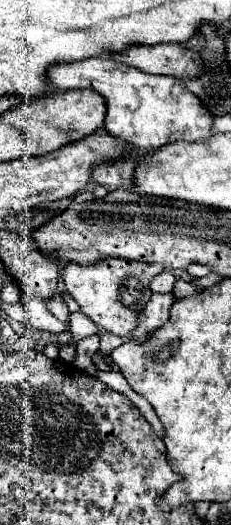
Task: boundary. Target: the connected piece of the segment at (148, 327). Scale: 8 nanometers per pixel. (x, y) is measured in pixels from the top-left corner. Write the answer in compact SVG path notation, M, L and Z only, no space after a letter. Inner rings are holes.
M170 291L164 295L154 293L150 303L146 305L146 311L142 311L140 315L140 323L138 323L138 331L134 331L134 335L130 335L132 339L146 339L146 335L154 329L158 329L162 323L168 321L168 311L170 307L178 301L178 297Z

